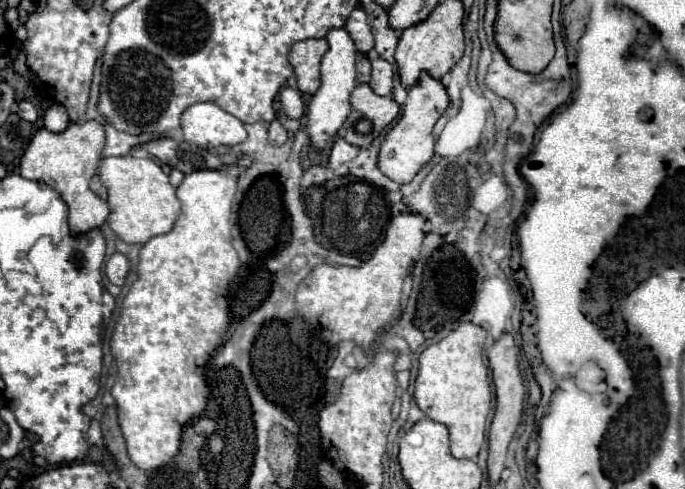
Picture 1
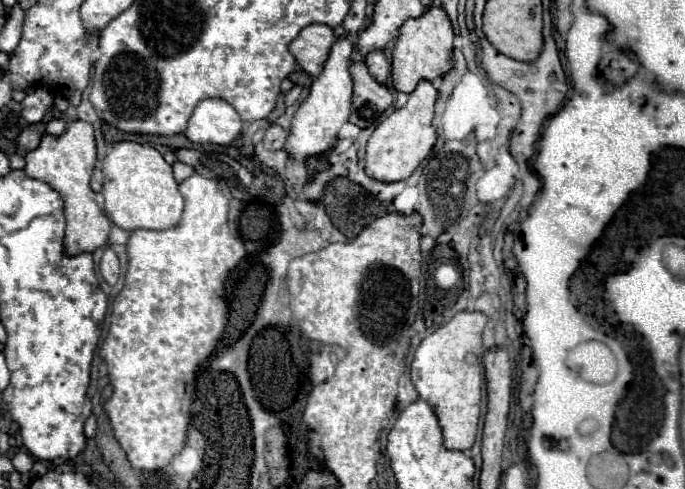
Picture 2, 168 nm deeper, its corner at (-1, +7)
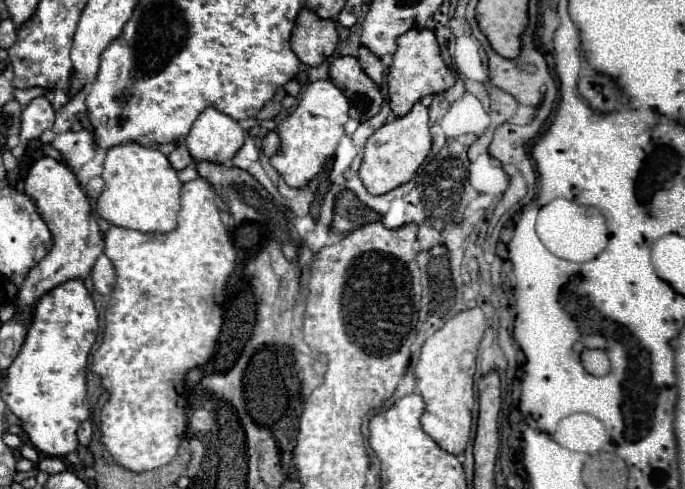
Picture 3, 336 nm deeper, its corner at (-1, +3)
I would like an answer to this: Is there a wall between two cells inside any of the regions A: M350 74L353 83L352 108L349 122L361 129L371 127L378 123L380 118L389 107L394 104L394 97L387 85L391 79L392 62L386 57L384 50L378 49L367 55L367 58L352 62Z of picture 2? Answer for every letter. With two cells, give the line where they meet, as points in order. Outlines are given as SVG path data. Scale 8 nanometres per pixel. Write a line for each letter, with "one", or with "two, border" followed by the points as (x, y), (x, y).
A: two, border (364, 60), (367, 70), (379, 82), (386, 84)

